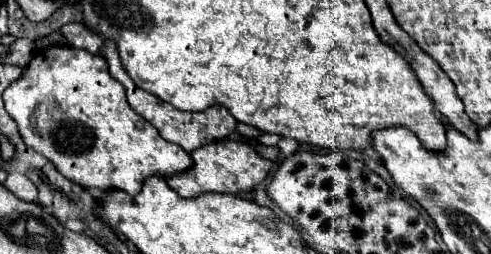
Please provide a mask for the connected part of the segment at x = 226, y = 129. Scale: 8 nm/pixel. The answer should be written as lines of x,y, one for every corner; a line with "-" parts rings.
106,41
106,61
108,61
108,67
110,67
110,75
124,85
130,107
138,115
142,115
146,121
150,121
158,129
160,137
164,137
170,143
180,145
184,151
192,153
194,149
198,149
198,147
202,147
206,143
212,143
212,141
220,141
220,139
232,135
236,131
238,121
230,115
230,111
226,111
226,107
218,107
216,105
216,107
208,107
208,109
198,111
198,113
186,113
186,111
180,111
180,109
172,107
170,103
164,103
162,99
158,99
152,93
138,89
134,85
134,81
128,77
128,73
122,69
122,63
120,63
120,57
118,57
118,51
116,51
114,41

